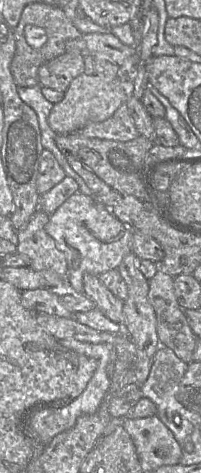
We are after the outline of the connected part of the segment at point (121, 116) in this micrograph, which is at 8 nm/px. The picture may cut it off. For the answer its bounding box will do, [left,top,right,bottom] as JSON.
[71,103,137,142]

